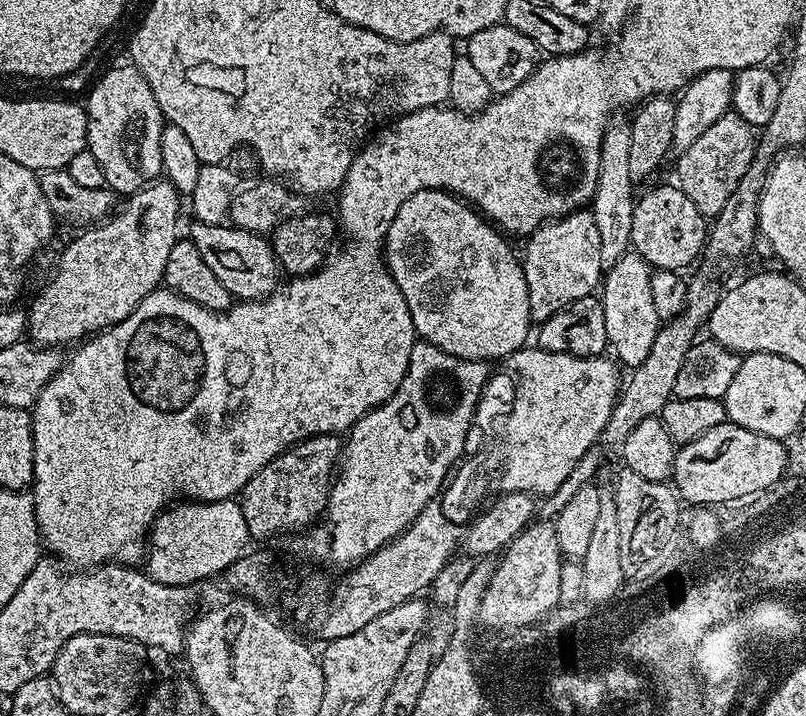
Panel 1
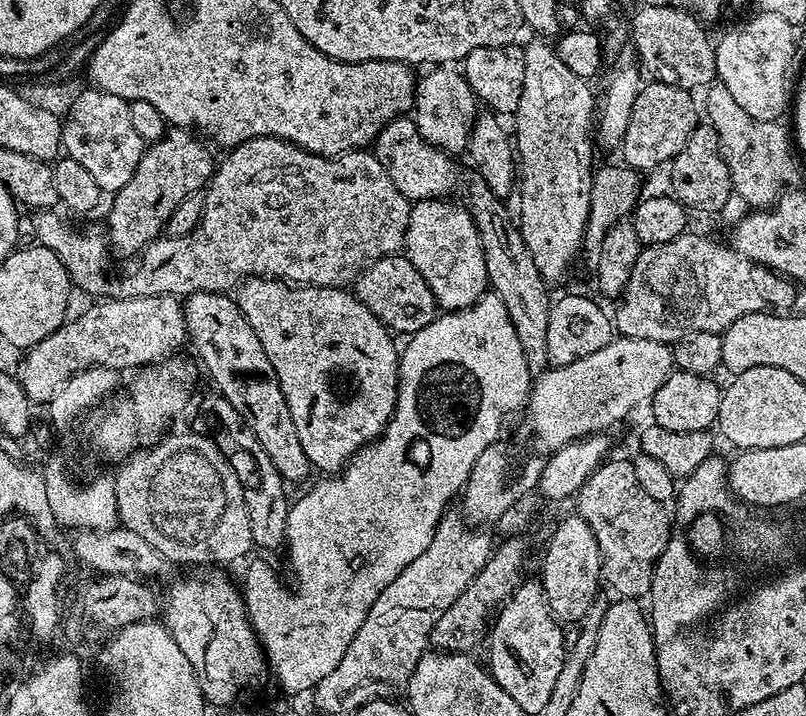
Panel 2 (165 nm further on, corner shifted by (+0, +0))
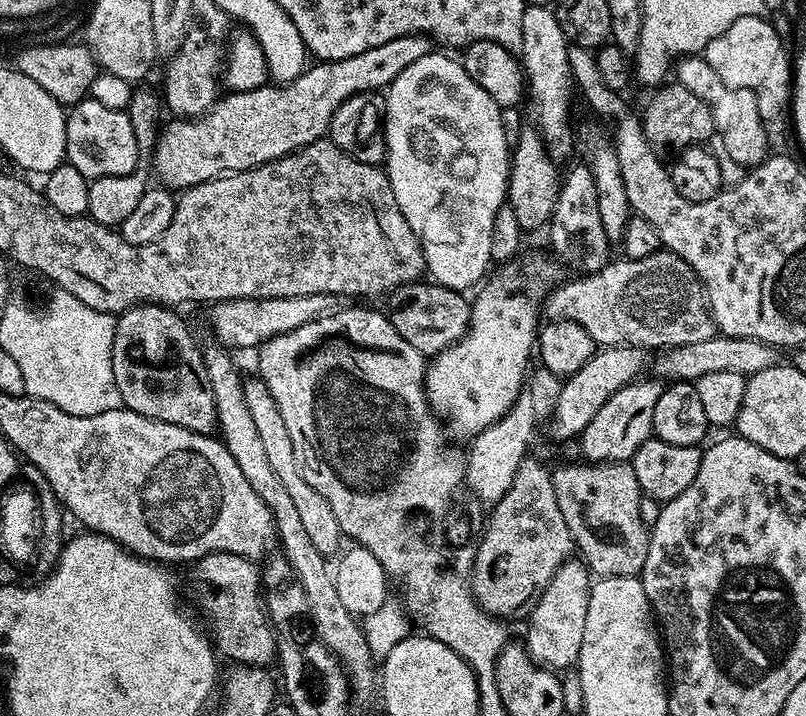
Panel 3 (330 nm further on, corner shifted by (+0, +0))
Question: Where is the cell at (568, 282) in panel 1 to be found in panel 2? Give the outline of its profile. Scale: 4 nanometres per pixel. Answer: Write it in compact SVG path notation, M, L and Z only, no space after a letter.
M540 38L533 40L532 45L524 48L526 79L514 114L518 196L520 192L518 223L526 250L530 250L534 266L538 266L538 274L555 286L584 247L594 175L594 96L592 100L589 81L578 78L558 58L551 43Z

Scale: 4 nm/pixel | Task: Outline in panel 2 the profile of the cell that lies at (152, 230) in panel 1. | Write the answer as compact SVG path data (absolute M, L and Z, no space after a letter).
M175 126L169 127L161 140L153 140L145 147L134 178L111 197L106 236L113 253L132 258L143 252L165 231L170 214L178 210L178 202L191 192L200 192L211 181L214 159L207 147L197 133Z

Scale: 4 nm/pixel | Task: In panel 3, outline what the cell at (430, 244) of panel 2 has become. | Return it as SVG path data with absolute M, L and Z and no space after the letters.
M440 50L406 66L386 89L382 123L394 202L420 239L427 275L447 288L475 289L489 275L488 264L493 263L490 234L494 234L494 218L508 198L510 132L508 136L504 129L504 116L494 98L466 74L463 63L457 57L443 56Z

